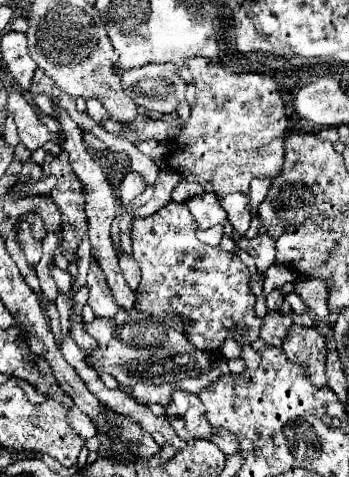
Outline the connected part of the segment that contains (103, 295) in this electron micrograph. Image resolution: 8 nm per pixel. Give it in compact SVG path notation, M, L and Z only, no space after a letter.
M92 259L92 263L90 263L86 287L90 291L88 305L94 309L96 317L114 317L118 313L118 305L114 303L110 287L108 287L104 273L100 271L100 265L96 263L96 259Z

